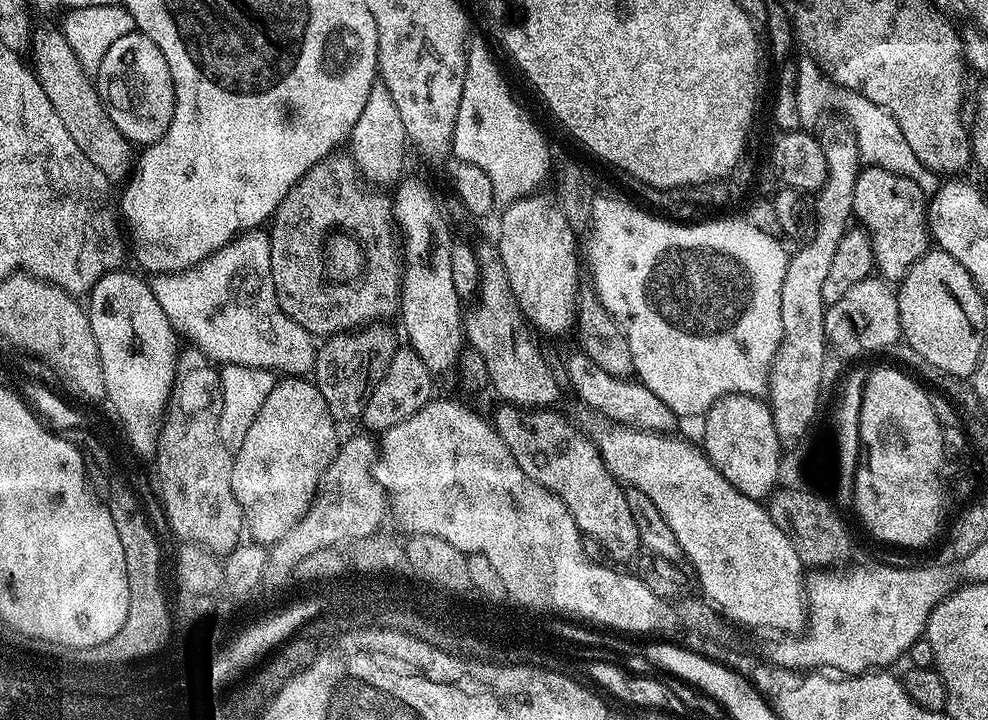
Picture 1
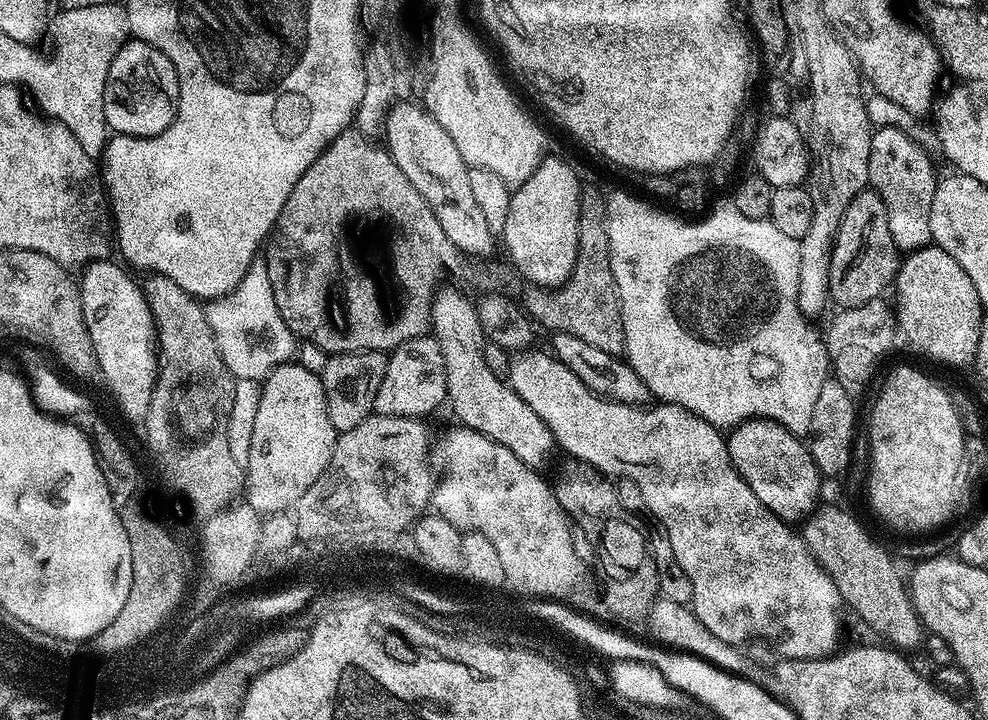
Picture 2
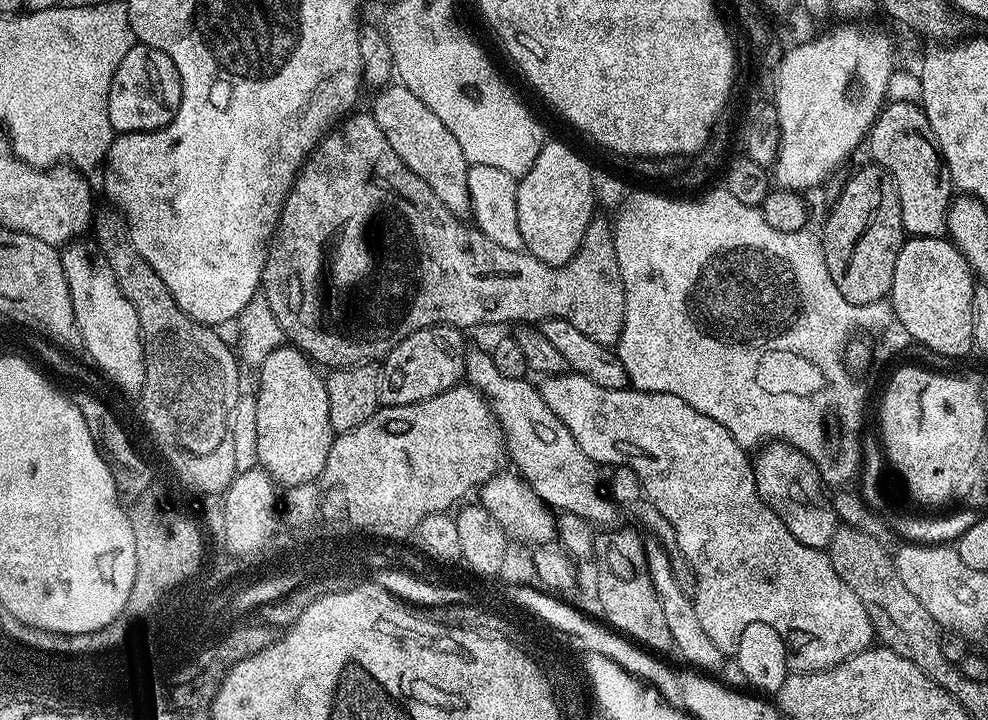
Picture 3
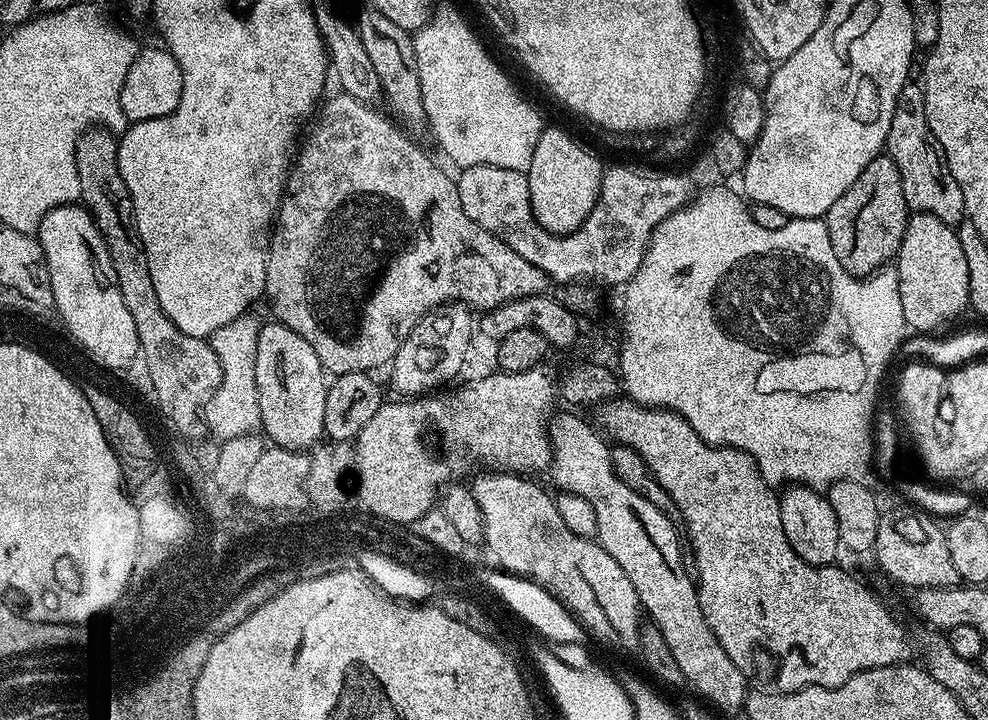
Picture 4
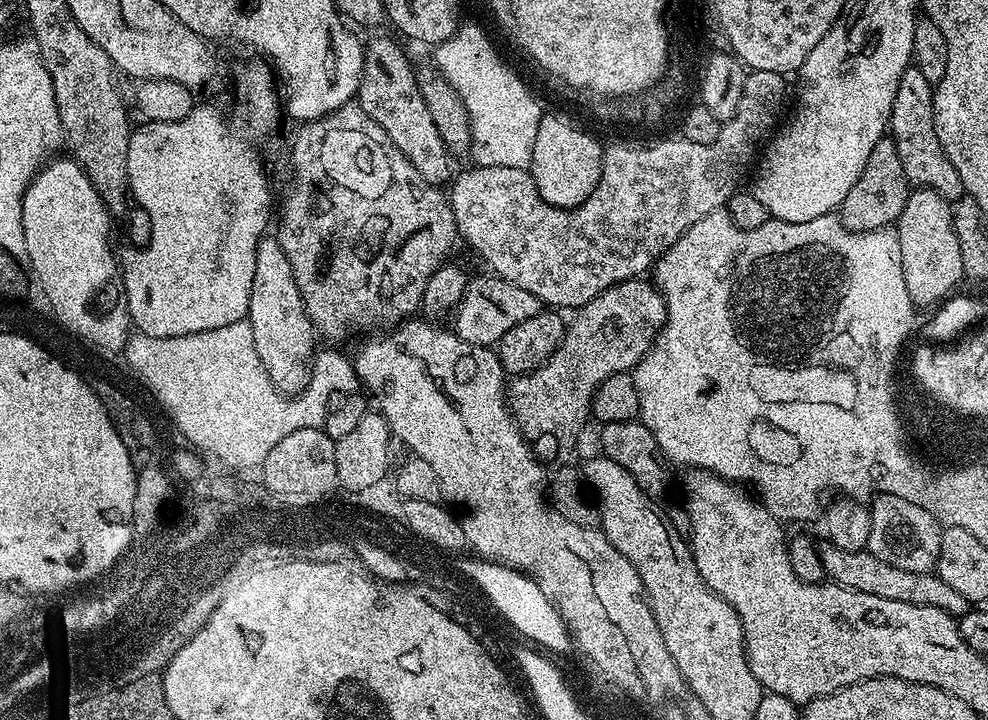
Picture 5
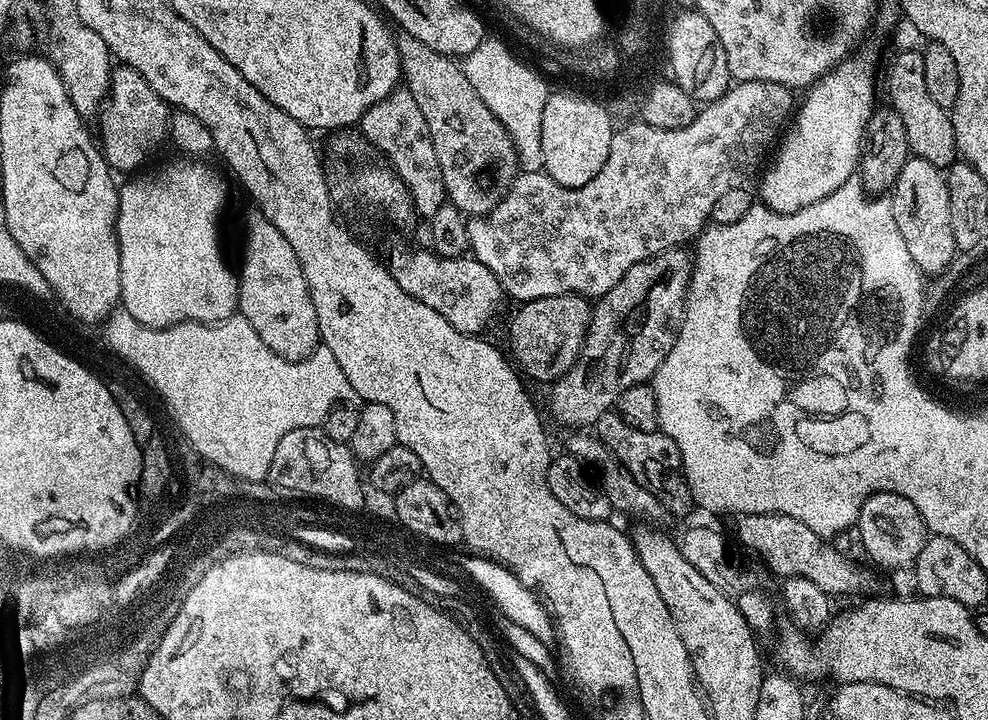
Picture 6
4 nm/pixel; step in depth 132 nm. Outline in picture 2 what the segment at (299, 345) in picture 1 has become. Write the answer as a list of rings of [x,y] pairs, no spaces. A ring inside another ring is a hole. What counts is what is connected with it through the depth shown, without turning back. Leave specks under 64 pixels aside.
[[[263,259],[253,260],[236,288],[213,299],[204,313],[214,333],[214,342],[218,342],[222,362],[226,362],[236,380],[263,381],[279,364],[289,363],[295,357],[292,355],[298,337],[282,322],[282,314],[278,314],[278,302],[274,302],[270,274]]]

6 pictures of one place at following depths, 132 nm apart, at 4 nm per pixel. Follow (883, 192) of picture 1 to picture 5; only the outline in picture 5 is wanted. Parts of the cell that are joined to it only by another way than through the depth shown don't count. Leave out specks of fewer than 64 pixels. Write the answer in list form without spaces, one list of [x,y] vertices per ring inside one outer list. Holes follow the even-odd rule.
[[[909,66],[902,74],[902,82],[898,82],[898,94],[894,94],[890,135],[898,146],[898,154],[902,157],[902,170],[906,170],[909,185],[916,188],[929,188],[949,202],[955,202],[965,195],[962,178],[958,178],[958,170],[954,170],[954,162],[946,158],[946,150],[942,150],[942,142],[938,142],[938,134],[934,130],[934,85],[926,82],[922,70]]]

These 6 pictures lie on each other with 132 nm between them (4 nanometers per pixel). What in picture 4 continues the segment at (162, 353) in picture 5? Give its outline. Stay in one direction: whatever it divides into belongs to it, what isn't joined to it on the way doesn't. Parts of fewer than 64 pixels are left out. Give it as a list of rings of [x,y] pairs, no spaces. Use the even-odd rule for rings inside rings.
[[[251,311],[243,312],[234,322],[222,326],[210,338],[214,354],[218,354],[224,371],[222,382],[216,387],[216,393],[209,408],[209,420],[217,432],[224,436],[243,432],[245,435],[255,433],[260,428],[260,411],[258,410],[258,386],[254,378],[254,362],[258,354],[258,334],[262,323],[261,317],[252,316]]]

